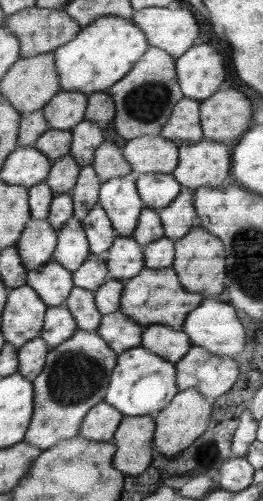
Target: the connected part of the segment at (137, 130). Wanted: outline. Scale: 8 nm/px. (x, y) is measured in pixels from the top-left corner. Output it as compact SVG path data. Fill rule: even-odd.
M149 47L130 72L105 90L113 99L116 114L110 128L127 141L140 136L157 136L170 120L183 93L177 77L177 60L161 48Z

